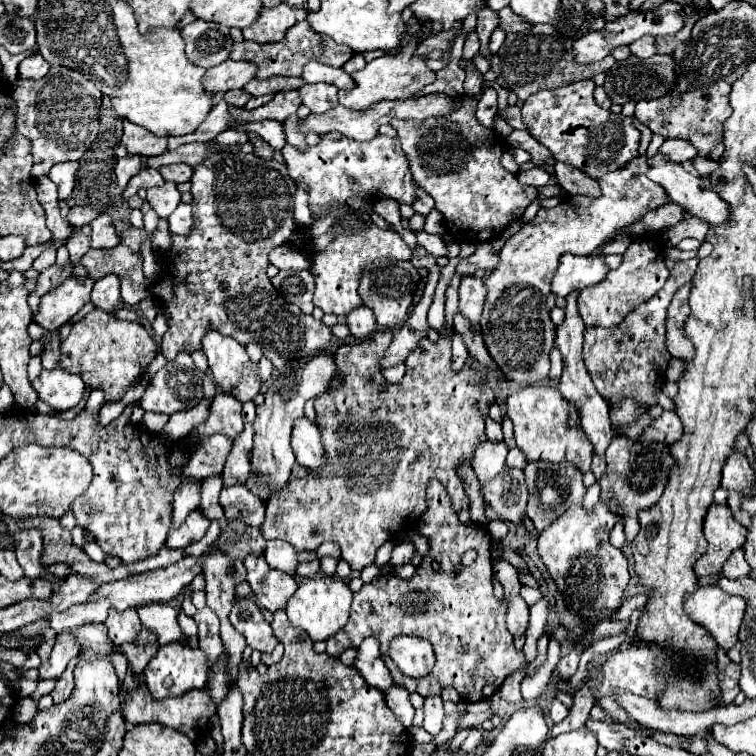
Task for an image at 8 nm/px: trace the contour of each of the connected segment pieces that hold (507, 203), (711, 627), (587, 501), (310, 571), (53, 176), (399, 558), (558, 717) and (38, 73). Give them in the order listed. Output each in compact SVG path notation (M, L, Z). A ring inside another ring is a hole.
M466 96L460 98L446 116L430 120L390 120L410 162L414 182L434 198L450 236L456 242L472 244L496 238L510 222L520 220L528 204L538 196L534 186L522 186L514 174L502 168L500 158L506 142L496 130L478 122L476 104L476 98Z
M698 586L696 592L686 596L684 610L696 624L710 632L720 648L728 650L738 642L746 600L730 596L718 586Z
M594 482L594 484L588 488L588 492L586 492L582 504L584 504L584 508L592 508L598 500L600 500L600 484Z
M318 559L299 563L296 569L296 573L299 576L311 576L320 569L320 562Z
M62 162L50 170L48 178L58 186L60 200L66 200L72 194L76 182L76 170L78 170L78 162Z
M400 542L400 544L394 548L394 552L392 552L390 564L392 564L392 566L400 566L400 564L410 562L412 556L414 556L414 552L416 552L416 546L414 546L412 542Z
M555 698L549 711L550 719L556 724L563 721L568 714L569 708Z
M34 54L34 56L28 56L26 60L20 62L18 76L20 78L34 78L34 80L38 80L38 78L46 76L48 70L50 70L50 64L40 54Z

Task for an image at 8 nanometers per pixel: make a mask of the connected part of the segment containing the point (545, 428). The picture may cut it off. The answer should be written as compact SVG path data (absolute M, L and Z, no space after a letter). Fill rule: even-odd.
M544 382L520 386L506 400L506 414L514 422L516 446L526 454L530 462L532 460L550 460L550 462L568 460L576 464L582 472L588 472L590 460L592 460L592 444L586 432L582 432L582 426L578 428L570 426L568 408L570 408L570 402L564 400L558 386L550 386Z

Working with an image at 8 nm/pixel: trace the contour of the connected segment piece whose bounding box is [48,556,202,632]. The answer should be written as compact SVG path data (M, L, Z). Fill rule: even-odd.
M188 556L188 558L176 562L168 568L158 568L158 570L152 570L152 572L144 572L144 574L138 574L138 576L126 576L124 580L114 580L114 582L108 582L108 584L102 584L96 590L96 594L90 596L86 602L74 604L64 612L52 612L48 616L50 628L54 628L54 632L62 632L62 630L78 628L78 626L88 624L88 622L104 622L110 608L126 610L126 608L134 608L134 606L140 606L140 604L148 604L148 602L170 602L200 572L202 572L202 558Z

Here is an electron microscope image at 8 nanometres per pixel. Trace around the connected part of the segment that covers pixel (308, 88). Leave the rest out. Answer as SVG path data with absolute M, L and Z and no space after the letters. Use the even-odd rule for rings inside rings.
M304 84L302 88L298 88L298 92L302 96L304 106L308 106L314 114L326 112L338 104L338 88L330 84Z

